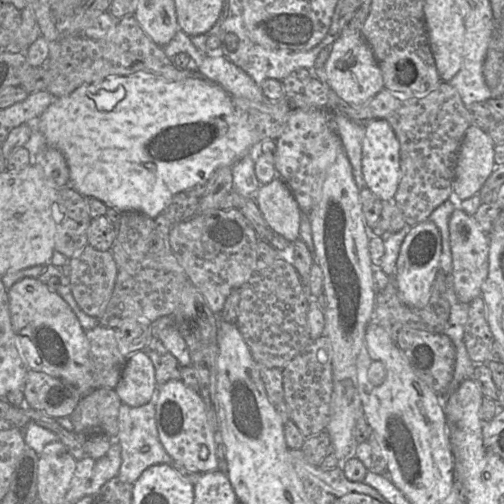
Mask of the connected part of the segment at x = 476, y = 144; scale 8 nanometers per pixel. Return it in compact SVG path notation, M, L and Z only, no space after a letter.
M471 124L463 137L457 155L453 192L462 200L479 193L492 173L494 147L489 134Z

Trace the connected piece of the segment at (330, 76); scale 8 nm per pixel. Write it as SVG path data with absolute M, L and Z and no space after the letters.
M343 32L339 35L325 63L325 74L329 87L351 106L367 103L384 88L376 57L360 32Z

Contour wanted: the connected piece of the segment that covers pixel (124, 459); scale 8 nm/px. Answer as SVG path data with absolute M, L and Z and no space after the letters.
M157 386L151 400L145 405L131 407L122 403L119 408L119 431L115 440L121 447L121 466L117 477L132 485L143 471L152 465L167 464L173 467L173 460L162 446L156 426L156 402L159 389L160 386Z

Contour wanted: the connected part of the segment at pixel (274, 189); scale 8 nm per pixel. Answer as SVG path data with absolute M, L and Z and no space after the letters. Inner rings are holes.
M282 179L261 185L254 200L270 229L290 242L299 238L302 212Z

